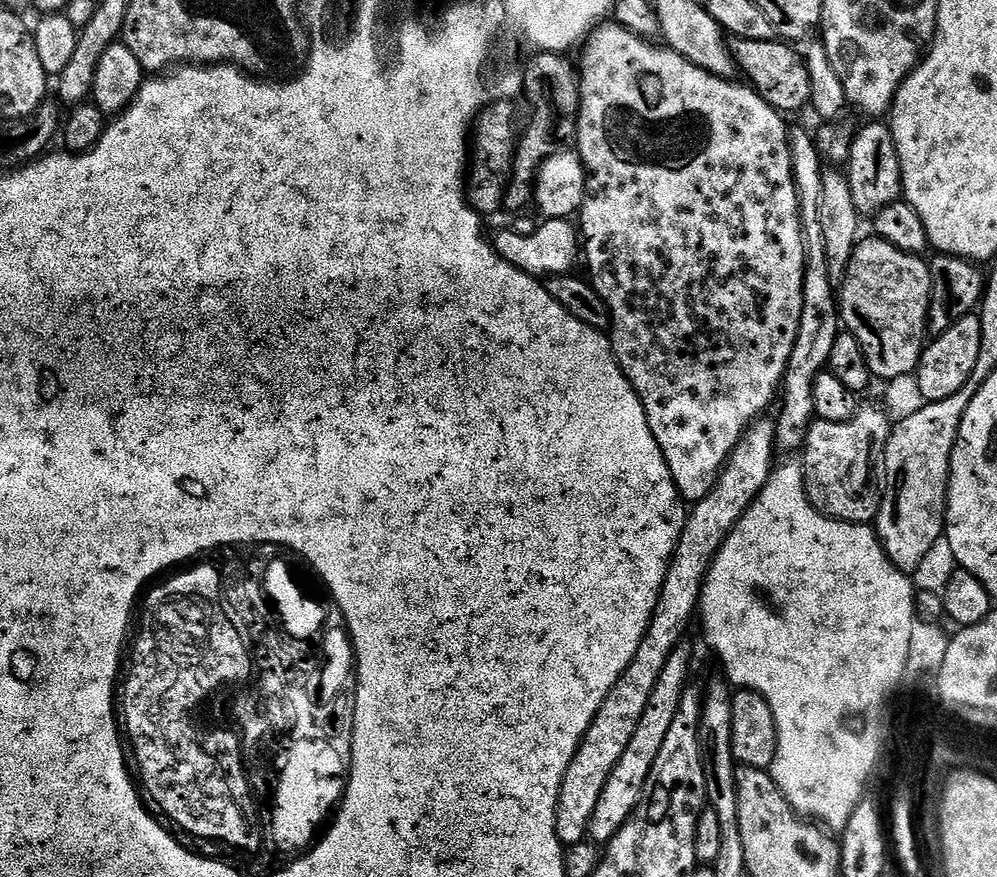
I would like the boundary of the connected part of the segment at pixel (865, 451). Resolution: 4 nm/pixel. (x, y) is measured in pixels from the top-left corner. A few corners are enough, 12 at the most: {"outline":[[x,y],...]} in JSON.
{"outline":[[885,409],[817,419],[802,449],[820,513],[871,525],[886,491]]}

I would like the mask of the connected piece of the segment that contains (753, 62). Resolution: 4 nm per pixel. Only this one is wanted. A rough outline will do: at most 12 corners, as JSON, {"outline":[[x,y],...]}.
{"outline":[[740,38],[736,67],[781,114],[811,105],[791,43]]}

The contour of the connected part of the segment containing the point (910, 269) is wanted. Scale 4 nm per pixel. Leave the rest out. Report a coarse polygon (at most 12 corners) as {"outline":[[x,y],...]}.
{"outline":[[861,239],[838,292],[871,375],[920,367],[927,259]]}

